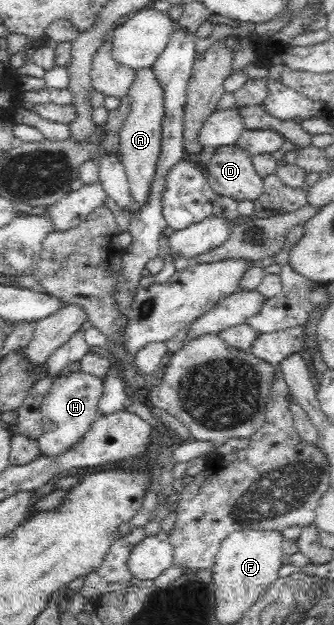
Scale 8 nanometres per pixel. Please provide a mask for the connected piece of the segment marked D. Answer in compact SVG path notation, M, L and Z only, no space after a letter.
M235 144L215 148L213 157L205 167L205 173L209 188L219 198L229 197L239 203L255 201L263 193L264 180L255 172L251 156Z

